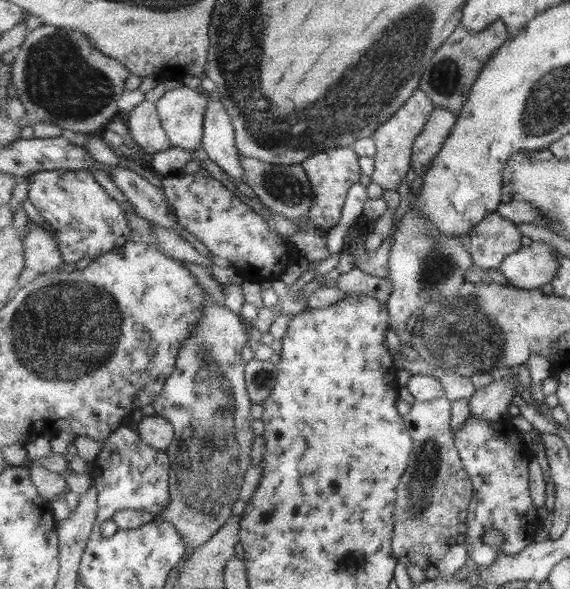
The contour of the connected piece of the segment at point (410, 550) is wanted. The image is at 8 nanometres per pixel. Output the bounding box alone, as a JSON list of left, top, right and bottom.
[392,396,473,570]

